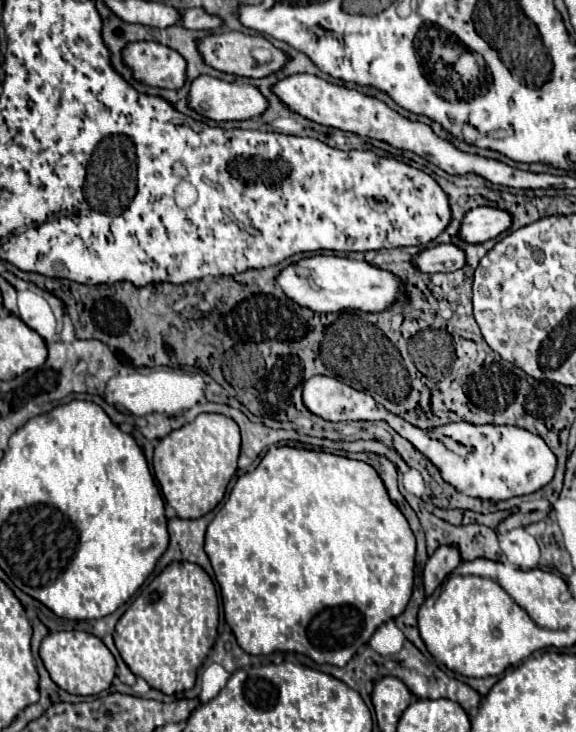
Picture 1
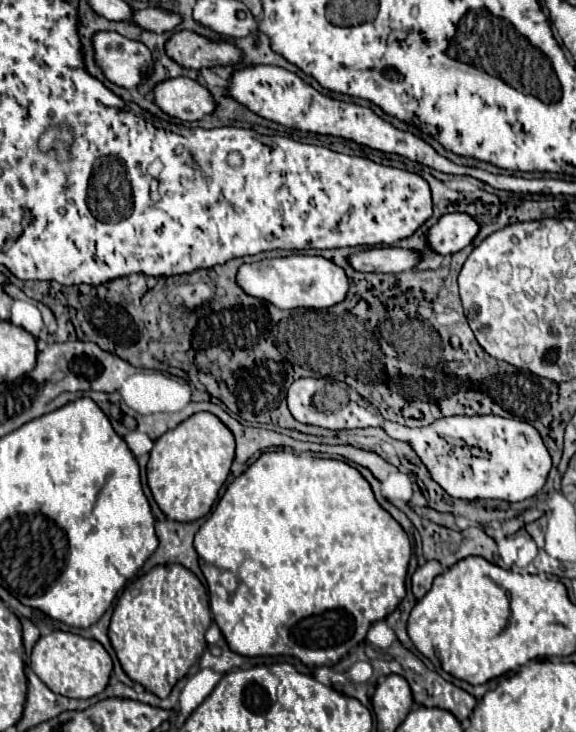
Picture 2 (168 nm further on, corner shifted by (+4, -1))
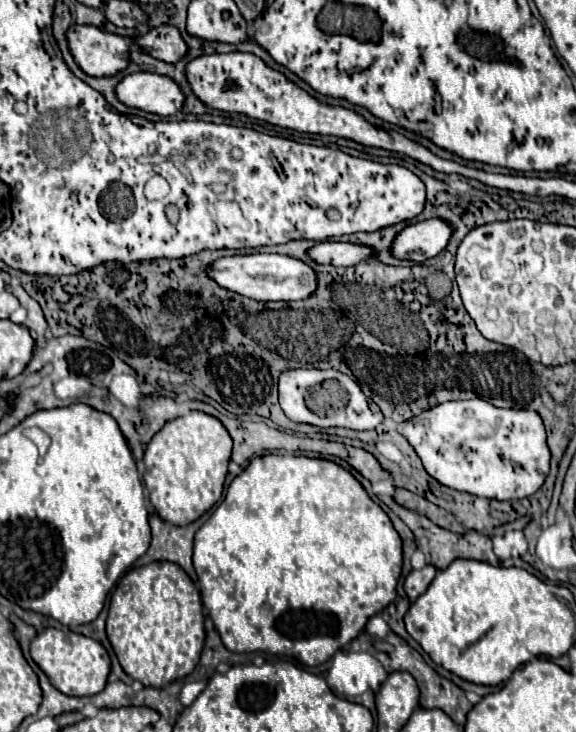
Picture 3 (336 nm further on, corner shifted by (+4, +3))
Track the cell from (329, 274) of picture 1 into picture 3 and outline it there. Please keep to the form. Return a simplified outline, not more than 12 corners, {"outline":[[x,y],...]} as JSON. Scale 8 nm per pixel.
{"outline":[[280,254],[224,256],[218,286],[252,300],[302,300],[316,288],[304,262]]}

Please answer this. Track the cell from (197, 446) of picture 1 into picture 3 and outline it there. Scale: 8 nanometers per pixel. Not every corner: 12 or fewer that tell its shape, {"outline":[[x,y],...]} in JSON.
{"outline":[[214,416],[164,424],[144,450],[158,516],[184,526],[222,496],[232,438]]}

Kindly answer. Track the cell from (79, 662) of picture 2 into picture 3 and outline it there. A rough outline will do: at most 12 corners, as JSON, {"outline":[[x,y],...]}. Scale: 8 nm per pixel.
{"outline":[[48,628],[32,660],[68,696],[104,690],[110,658],[98,640]]}

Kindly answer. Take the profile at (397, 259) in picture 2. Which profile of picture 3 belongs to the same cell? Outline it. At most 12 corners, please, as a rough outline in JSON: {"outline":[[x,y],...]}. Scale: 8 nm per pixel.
{"outline":[[318,242],[308,256],[318,264],[354,266],[372,256],[360,244]]}

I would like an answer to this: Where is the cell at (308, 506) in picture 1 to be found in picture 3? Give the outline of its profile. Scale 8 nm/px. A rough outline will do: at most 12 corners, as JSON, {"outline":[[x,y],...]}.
{"outline":[[266,454],[194,538],[232,652],[332,658],[402,540],[330,460]]}

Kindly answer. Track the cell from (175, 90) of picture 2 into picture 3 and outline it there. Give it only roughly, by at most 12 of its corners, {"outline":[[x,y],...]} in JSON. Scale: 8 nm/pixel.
{"outline":[[128,74],[114,90],[124,106],[158,116],[182,110],[174,80]]}

